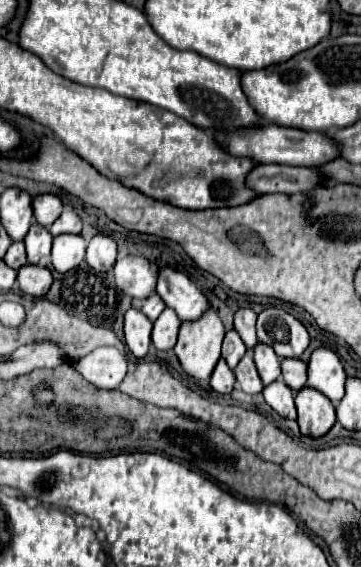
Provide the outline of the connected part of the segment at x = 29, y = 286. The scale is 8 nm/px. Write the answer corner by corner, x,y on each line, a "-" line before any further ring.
25,264
17,272
17,284
27,296
35,296
35,298
45,296
49,286
51,286
51,282
53,282
53,276
51,276
49,268
43,268
43,266

